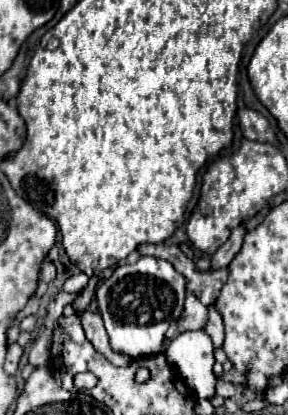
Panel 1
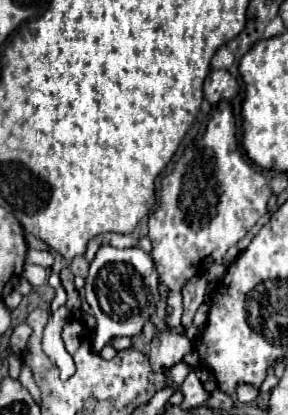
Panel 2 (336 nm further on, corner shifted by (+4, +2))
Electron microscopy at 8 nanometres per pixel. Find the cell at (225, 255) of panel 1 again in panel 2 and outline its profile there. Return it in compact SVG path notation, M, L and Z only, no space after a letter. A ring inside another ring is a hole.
M196 276L196 278L190 278L182 290L182 296L184 296L184 316L182 316L182 324L184 328L188 328L192 324L192 318L198 310L198 306L204 302L204 294L206 294L206 286L208 286L208 280L206 276Z

